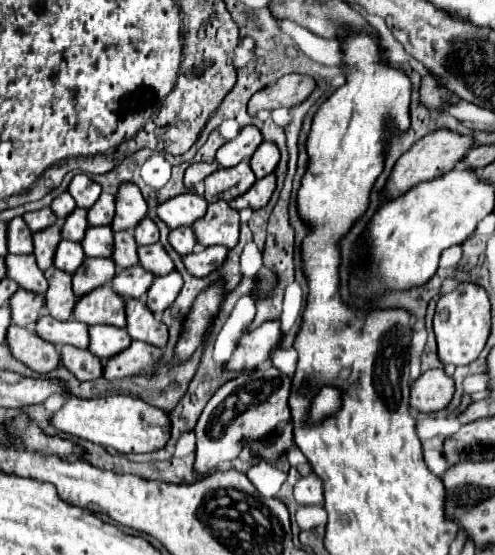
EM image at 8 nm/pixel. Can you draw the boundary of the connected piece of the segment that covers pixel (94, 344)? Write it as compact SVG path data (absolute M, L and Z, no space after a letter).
M90 326L90 344L88 350L94 352L100 360L106 360L124 348L130 346L132 338L124 328L110 328L110 326Z

